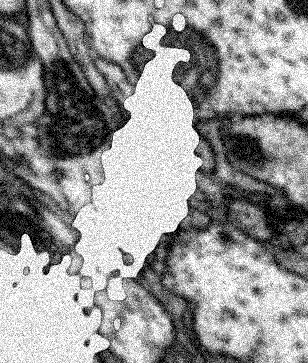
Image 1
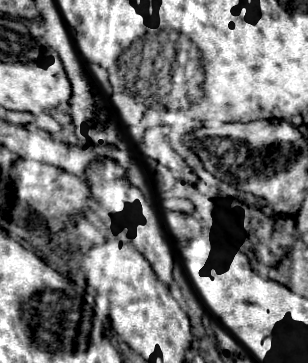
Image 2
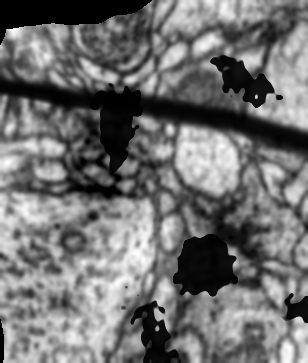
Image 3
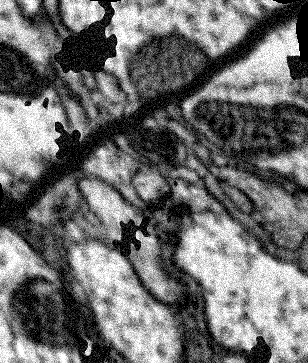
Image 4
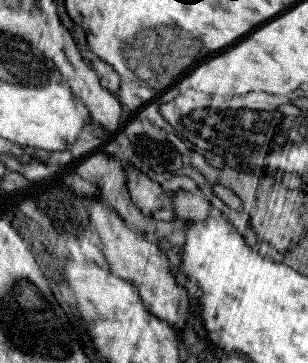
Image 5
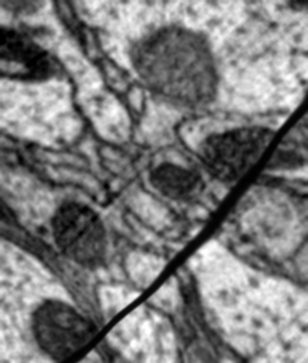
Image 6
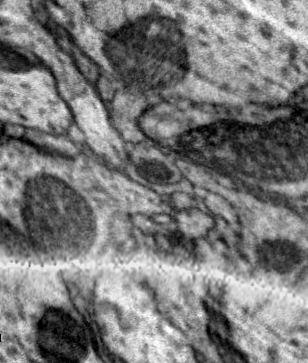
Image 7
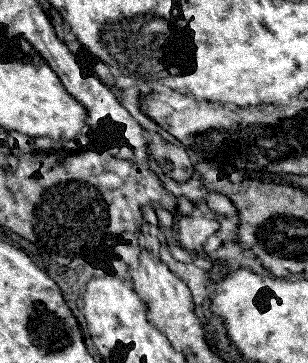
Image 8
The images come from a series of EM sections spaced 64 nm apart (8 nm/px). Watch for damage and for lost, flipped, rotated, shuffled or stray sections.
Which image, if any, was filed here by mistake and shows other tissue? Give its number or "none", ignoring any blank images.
3

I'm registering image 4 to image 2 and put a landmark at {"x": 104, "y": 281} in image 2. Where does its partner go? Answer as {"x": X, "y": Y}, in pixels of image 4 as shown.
{"x": 85, "y": 277}

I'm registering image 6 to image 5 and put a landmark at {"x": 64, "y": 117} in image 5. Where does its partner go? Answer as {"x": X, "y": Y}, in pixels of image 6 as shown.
{"x": 58, "y": 115}

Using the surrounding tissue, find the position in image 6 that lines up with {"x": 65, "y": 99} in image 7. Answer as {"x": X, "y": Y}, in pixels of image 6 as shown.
{"x": 84, "y": 110}

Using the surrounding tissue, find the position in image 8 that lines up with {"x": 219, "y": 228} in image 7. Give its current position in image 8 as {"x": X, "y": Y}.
{"x": 221, "y": 229}

